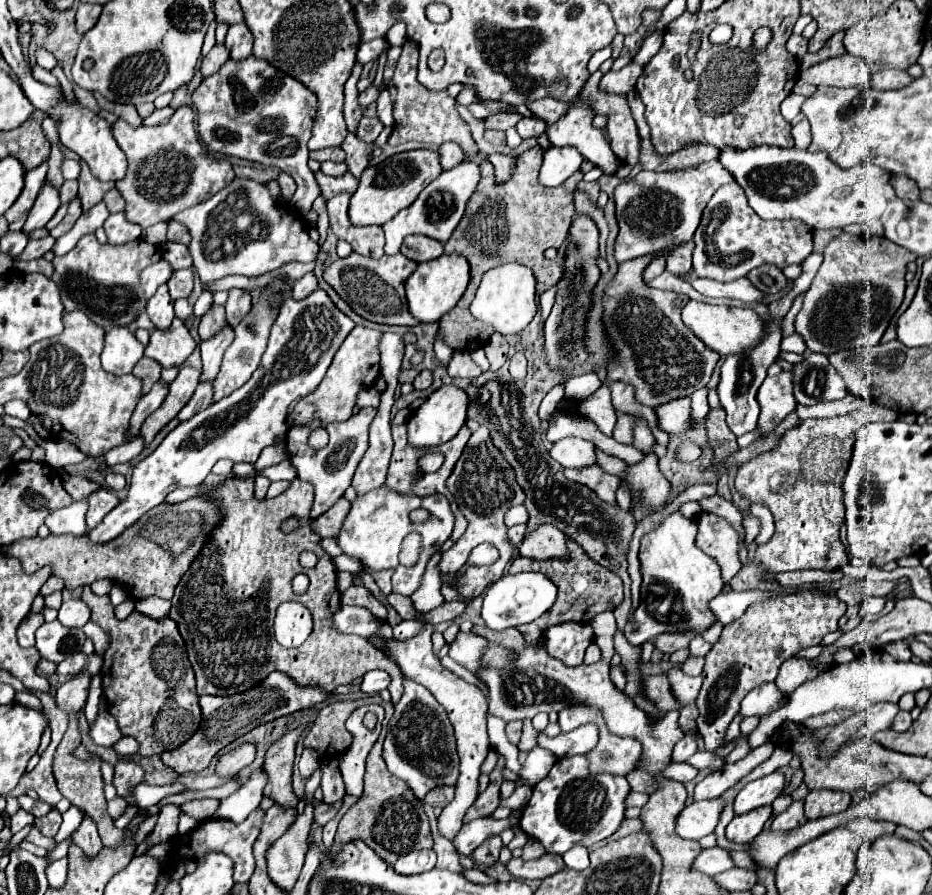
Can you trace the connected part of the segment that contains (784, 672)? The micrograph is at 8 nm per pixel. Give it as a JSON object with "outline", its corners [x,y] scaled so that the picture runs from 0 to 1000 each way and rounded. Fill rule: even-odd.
{"outline":[[[849,733],[838,742],[832,764],[842,778],[849,778],[851,771],[855,771],[859,764],[864,764],[868,760],[879,758],[883,751],[885,751],[885,746],[879,746],[877,742],[872,742],[872,737]]]}

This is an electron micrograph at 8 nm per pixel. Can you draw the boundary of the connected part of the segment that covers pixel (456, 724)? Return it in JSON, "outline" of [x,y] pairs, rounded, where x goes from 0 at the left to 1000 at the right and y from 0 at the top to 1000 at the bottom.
{"outline":[[[458,697],[456,704],[452,708],[447,708],[443,715],[430,717],[430,715],[420,713],[420,715],[411,715],[409,724],[426,740],[426,744],[430,746],[430,751],[437,758],[441,758],[447,764],[456,766],[469,780],[469,784],[480,793],[482,804],[484,804],[484,809],[488,813],[490,840],[492,840],[492,847],[495,847],[495,865],[492,865],[492,872],[488,876],[488,892],[475,903],[473,912],[469,914],[473,934],[477,934],[480,939],[486,941],[486,936],[495,927],[497,909],[501,907],[503,898],[510,896],[510,892],[514,887],[512,885],[512,869],[516,865],[514,858],[516,858],[516,851],[520,849],[520,842],[525,840],[525,822],[523,822],[523,804],[520,804],[523,782],[520,782],[518,773],[512,766],[501,764],[499,760],[495,760],[492,755],[488,755],[486,751],[477,749],[471,742],[471,735],[462,726],[462,708],[465,708],[465,699]]]}

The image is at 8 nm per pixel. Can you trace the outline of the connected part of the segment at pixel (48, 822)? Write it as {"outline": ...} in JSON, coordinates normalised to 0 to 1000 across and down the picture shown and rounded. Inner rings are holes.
{"outline":[[[44,912],[44,914],[38,914],[38,925],[44,932],[55,934],[55,936],[61,932],[63,921],[65,921],[65,912]]]}

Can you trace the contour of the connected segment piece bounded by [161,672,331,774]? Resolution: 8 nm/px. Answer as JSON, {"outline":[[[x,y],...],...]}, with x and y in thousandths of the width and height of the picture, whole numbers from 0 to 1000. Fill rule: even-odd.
{"outline":[[[291,751],[280,764],[271,766],[269,771],[250,775],[250,778],[216,778],[216,796],[218,804],[214,816],[190,838],[179,838],[173,842],[173,849],[177,856],[188,860],[190,865],[201,865],[201,863],[216,863],[224,856],[226,847],[241,834],[246,834],[250,827],[256,822],[269,818],[278,809],[291,807],[299,800],[308,800],[312,796],[334,791],[347,782],[351,782],[355,773],[344,771],[344,766],[321,766],[312,755],[304,751]]]}

